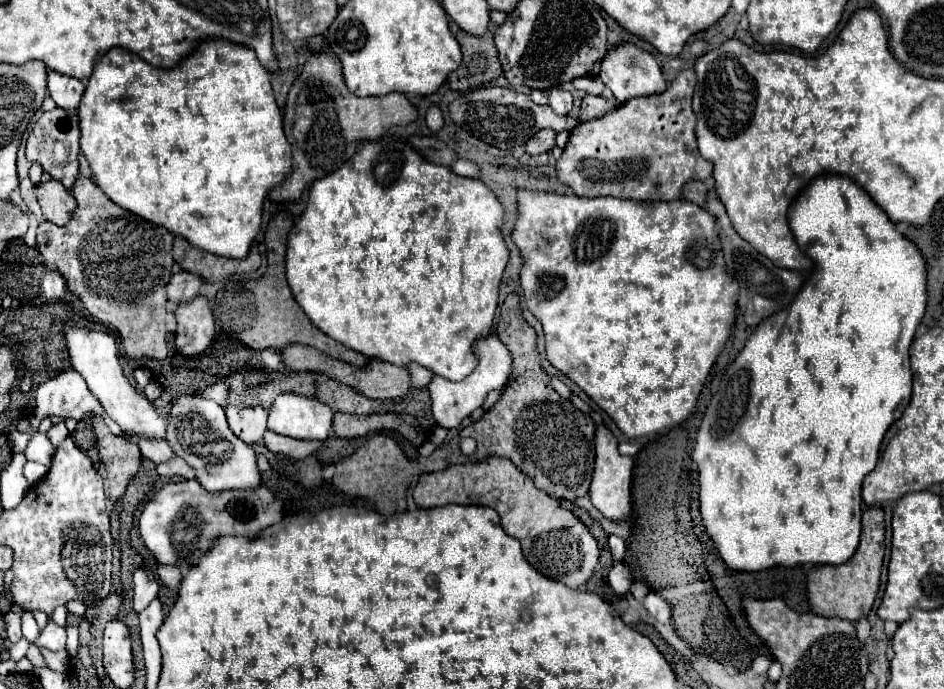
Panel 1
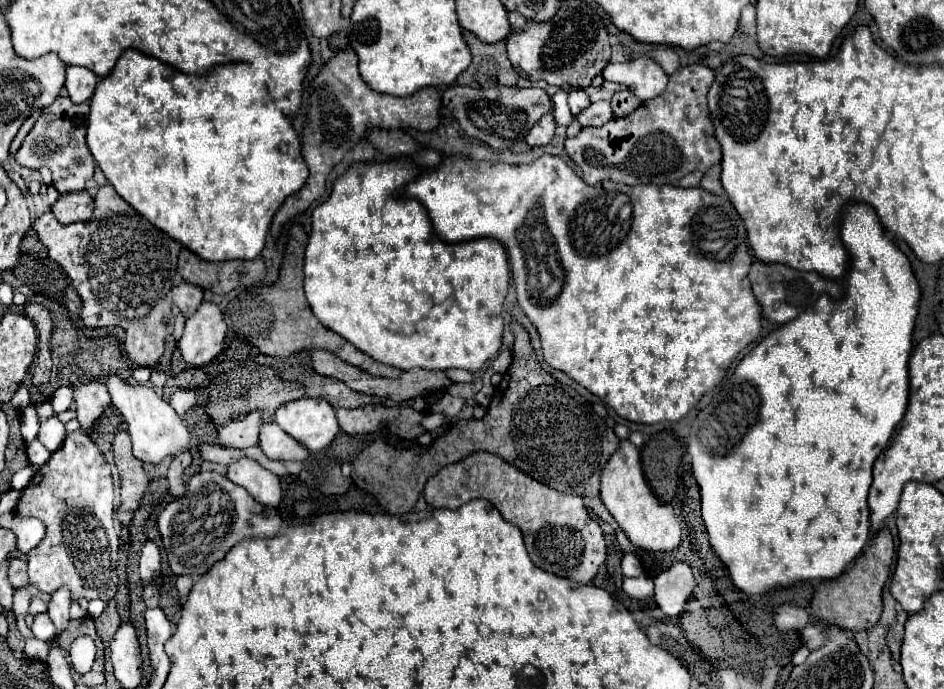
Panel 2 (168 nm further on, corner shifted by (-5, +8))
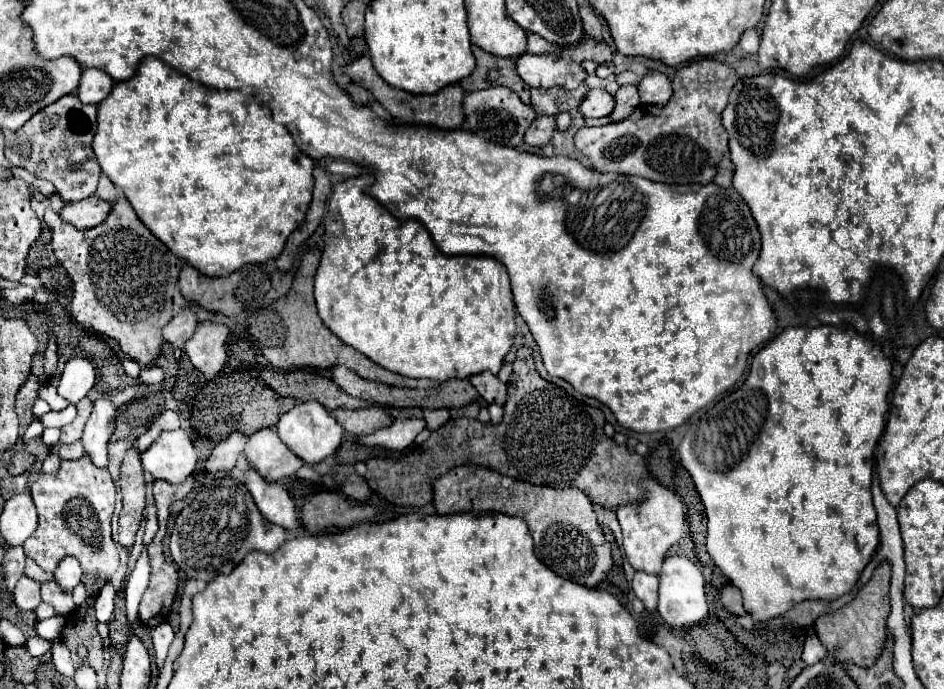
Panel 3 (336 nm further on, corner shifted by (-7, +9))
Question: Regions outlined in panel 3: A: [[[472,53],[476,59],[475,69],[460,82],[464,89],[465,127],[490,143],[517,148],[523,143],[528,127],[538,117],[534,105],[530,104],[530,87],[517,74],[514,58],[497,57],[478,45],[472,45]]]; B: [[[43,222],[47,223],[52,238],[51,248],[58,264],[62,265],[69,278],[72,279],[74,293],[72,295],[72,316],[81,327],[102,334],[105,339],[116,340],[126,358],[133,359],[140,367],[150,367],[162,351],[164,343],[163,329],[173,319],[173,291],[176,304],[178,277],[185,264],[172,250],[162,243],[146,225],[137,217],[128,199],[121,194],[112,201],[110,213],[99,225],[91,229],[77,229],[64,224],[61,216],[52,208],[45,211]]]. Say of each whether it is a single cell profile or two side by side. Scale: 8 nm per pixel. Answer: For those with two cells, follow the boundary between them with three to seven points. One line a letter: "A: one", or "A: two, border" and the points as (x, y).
A: two, border (464, 92), (479, 90), (491, 85), (505, 85), (529, 104)
B: one

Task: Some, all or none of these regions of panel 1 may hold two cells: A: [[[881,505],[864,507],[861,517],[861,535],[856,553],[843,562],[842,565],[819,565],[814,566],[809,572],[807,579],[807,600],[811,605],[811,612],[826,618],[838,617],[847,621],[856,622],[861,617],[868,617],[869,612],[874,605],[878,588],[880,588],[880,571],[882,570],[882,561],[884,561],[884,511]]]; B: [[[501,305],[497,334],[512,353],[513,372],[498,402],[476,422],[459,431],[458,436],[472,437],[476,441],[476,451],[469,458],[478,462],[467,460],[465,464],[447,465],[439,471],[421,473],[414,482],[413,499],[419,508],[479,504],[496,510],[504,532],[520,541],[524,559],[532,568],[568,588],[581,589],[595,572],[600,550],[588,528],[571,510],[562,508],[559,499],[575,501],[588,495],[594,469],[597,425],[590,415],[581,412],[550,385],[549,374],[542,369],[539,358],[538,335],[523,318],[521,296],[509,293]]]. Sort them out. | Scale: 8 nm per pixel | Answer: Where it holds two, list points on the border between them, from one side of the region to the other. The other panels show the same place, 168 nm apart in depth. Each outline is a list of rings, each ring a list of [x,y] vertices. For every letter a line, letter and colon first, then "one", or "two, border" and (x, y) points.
A: one
B: two, border (478, 461), (487, 455), (506, 457), (525, 473), (535, 485), (558, 499)

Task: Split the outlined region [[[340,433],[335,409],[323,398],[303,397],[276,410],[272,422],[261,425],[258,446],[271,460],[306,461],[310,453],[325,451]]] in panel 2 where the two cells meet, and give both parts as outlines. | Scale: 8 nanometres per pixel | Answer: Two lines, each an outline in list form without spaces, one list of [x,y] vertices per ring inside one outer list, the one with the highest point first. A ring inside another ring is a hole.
[[[323,398],[286,402],[276,410],[272,421],[306,446],[309,453],[325,451],[340,433],[335,409]]]
[[[267,422],[261,425],[258,446],[267,458],[271,460],[306,461],[310,453],[306,446],[303,446],[281,430],[275,422]]]

